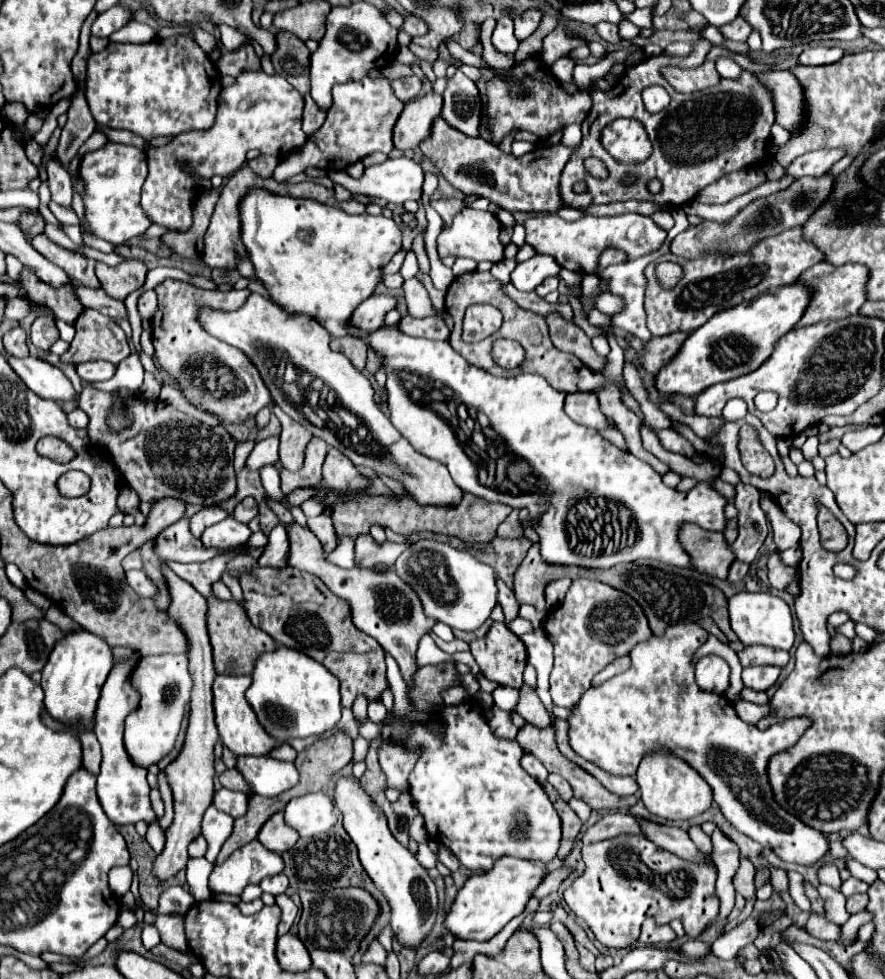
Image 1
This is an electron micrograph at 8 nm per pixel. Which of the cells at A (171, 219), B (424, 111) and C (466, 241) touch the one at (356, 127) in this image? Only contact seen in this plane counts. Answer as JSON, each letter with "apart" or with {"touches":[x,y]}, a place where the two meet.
{"A":{"touches":[296,149]},"B":{"touches":[393,127]},"C":"apart"}

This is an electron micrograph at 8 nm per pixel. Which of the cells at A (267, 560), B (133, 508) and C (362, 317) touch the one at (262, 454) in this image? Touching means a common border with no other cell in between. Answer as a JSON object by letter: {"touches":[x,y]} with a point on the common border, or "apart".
{"A":"apart","B":"apart","C":"apart"}

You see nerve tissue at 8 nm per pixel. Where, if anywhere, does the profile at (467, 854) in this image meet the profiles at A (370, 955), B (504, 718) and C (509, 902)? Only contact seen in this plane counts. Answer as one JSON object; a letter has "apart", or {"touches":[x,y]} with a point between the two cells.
{"A":"apart","B":{"touches":[496,735]},"C":{"touches":[512,856]}}

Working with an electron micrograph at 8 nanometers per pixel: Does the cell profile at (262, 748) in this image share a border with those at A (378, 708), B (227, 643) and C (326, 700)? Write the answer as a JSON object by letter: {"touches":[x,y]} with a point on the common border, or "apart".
{"A":"apart","B":{"touches":[233,674]},"C":{"touches":[256,715]}}

